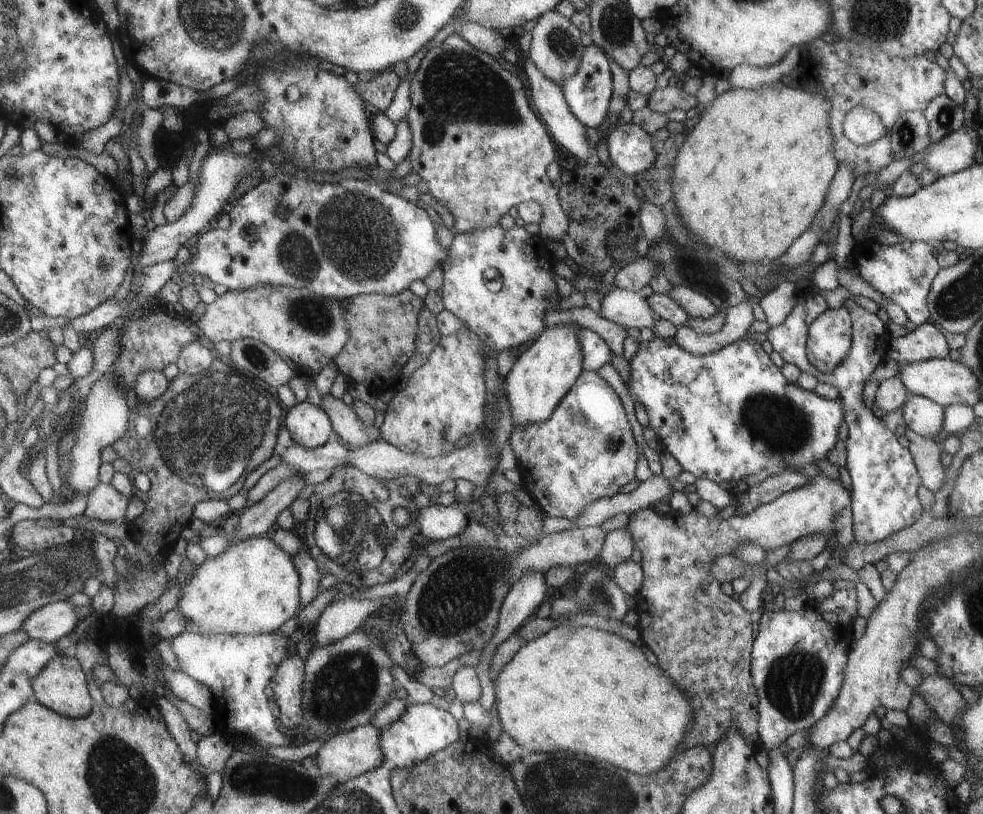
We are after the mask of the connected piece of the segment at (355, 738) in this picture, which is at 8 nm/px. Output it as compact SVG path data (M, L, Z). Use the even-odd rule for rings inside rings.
M372 724L357 726L347 733L338 733L330 737L319 748L315 756L316 765L324 775L330 775L338 779L340 783L346 782L351 778L357 777L363 772L369 771L375 766L383 763L383 752L379 745L380 728Z

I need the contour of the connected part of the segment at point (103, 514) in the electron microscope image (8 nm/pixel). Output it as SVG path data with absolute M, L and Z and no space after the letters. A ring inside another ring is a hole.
M101 482L90 494L85 515L95 521L122 521L129 498L112 483Z

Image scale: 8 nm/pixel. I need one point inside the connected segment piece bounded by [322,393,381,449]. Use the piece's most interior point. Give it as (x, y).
(350, 428)

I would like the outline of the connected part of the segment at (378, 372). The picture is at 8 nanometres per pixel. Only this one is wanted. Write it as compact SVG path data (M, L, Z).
M411 289L395 295L383 295L372 293L370 295L355 295L342 300L343 314L347 320L347 330L350 331L350 338L338 356L334 358L338 372L343 372L350 382L366 386L370 392L388 389L388 384L392 384L392 378L396 374L400 375L403 366L412 358L415 353L415 336L418 329L419 314L425 308L422 297L415 295Z

